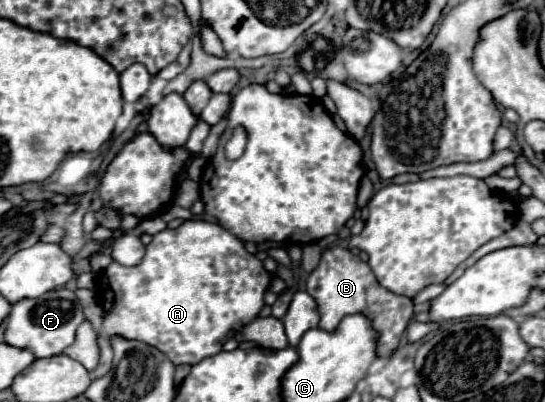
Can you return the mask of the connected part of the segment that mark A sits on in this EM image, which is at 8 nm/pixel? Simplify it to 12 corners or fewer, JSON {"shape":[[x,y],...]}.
{"shape":[[208,219],[164,229],[96,297],[110,337],[218,355],[276,273]]}

